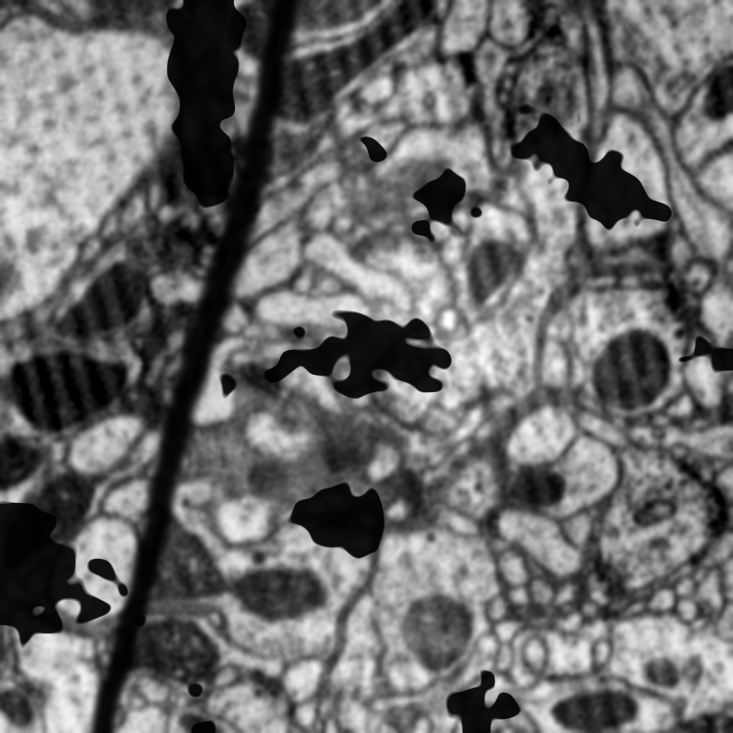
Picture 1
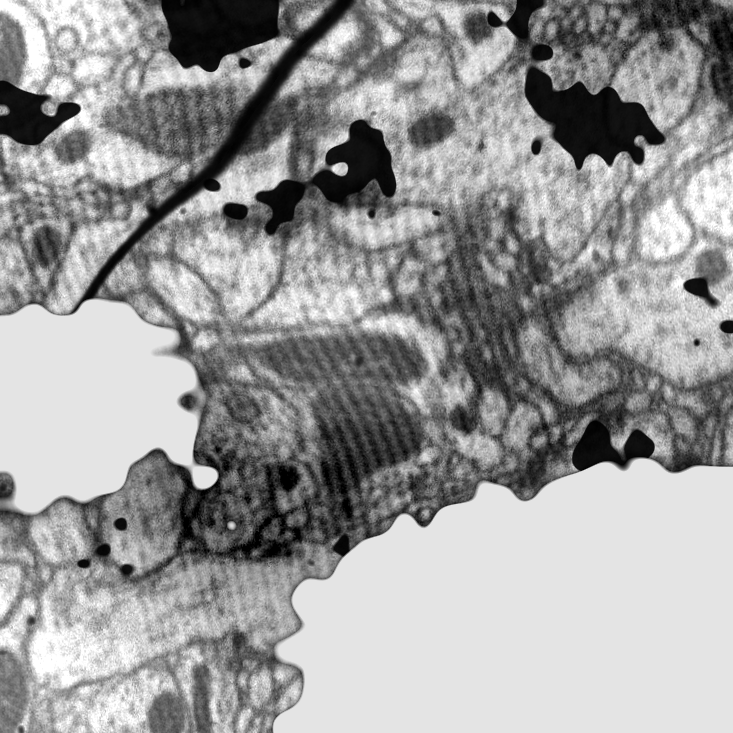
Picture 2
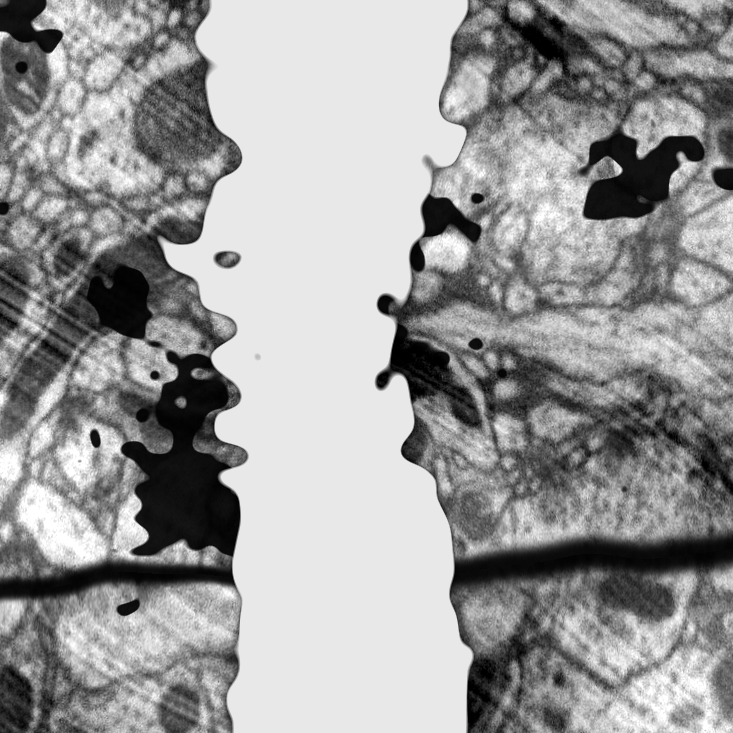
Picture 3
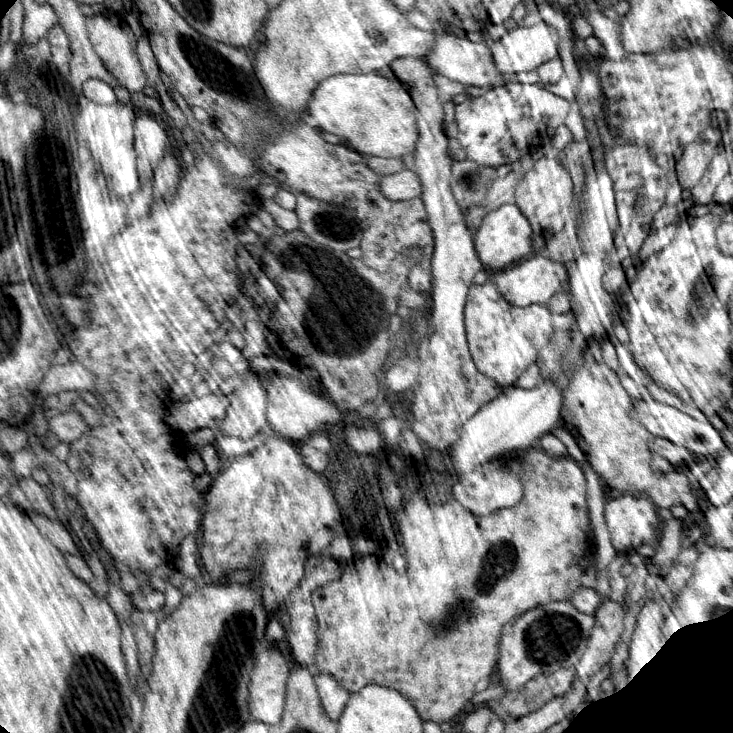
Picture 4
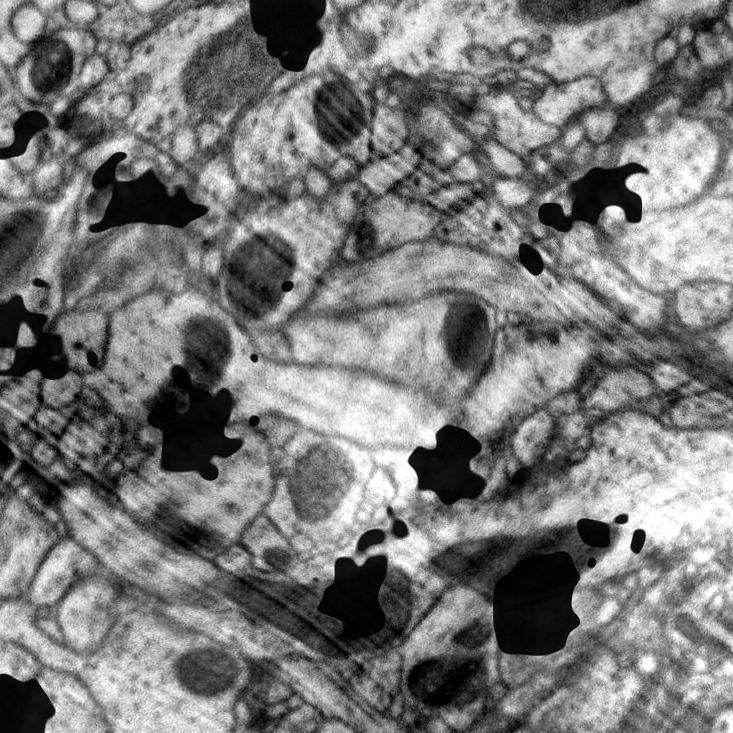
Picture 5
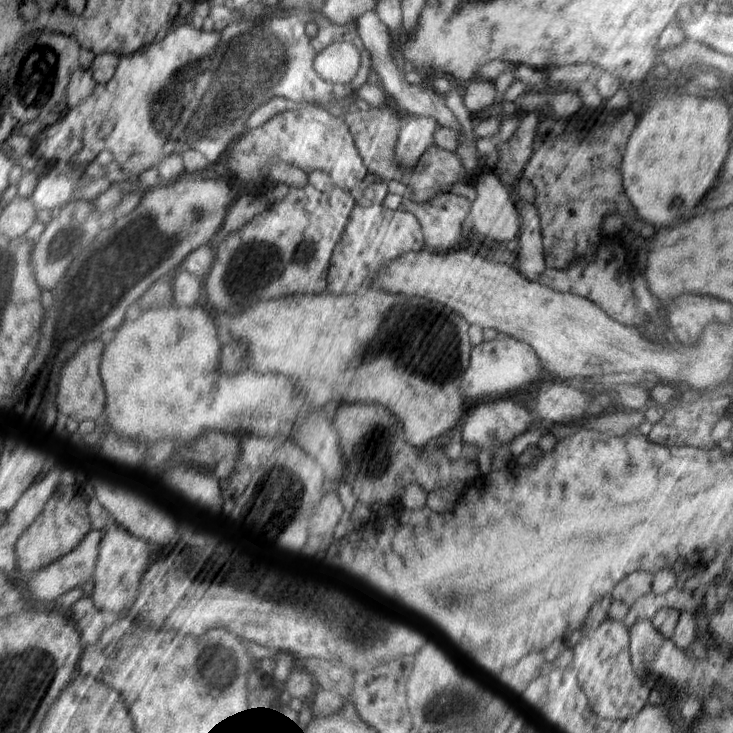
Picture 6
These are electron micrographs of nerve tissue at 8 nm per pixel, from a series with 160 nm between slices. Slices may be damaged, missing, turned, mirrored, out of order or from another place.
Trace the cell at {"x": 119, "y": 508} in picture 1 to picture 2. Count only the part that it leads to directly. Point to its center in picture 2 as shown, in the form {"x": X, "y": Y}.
{"x": 649, "y": 160}

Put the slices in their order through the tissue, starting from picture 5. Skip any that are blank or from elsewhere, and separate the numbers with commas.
5, 6, 3, 2, 4, 1

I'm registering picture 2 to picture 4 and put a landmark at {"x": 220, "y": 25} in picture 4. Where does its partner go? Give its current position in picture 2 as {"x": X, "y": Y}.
{"x": 156, "y": 697}

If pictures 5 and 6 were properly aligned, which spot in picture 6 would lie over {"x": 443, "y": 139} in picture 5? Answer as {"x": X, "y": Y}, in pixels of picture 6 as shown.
{"x": 429, "y": 148}

